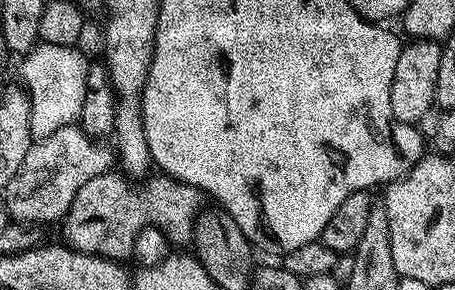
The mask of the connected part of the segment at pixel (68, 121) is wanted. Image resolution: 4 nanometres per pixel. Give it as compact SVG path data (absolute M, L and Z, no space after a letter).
M39 41L22 56L21 83L31 98L29 125L35 139L44 139L49 133L57 133L57 129L78 124L81 104L85 101L89 66L89 60L79 50L78 46L49 45Z

